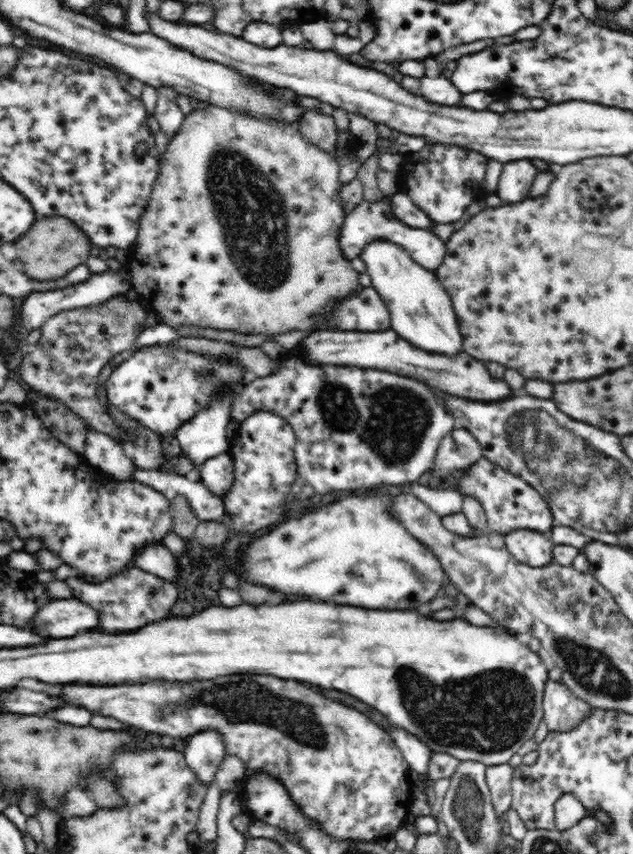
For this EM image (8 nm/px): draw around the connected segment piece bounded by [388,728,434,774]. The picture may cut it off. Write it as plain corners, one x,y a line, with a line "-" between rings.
390,728
388,734
390,734
390,738
407,760
409,768
415,770
419,774
426,773
430,757
434,752
430,750
424,742
418,740
416,736
408,734
408,732
402,730
402,728

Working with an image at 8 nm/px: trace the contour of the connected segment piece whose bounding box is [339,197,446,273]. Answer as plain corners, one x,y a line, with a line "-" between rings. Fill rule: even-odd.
388,197
378,200
378,202
362,200
351,213
345,216
342,223
339,234
339,247
343,257
346,260
354,260
369,242
382,239
389,240
405,248
414,262
434,273
440,268
440,264
446,256
446,243
432,231
424,228
410,228
393,217

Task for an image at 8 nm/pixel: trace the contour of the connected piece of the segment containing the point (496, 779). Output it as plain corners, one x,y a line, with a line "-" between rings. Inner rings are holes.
508,763
486,768
486,784
490,789
492,805
494,805
494,811
496,811
498,819
501,819
504,813
511,810
513,770
514,768

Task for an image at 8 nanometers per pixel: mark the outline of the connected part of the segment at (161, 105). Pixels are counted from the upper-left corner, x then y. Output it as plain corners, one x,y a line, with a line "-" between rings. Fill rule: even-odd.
160,86
157,90
157,104
153,113
166,138
170,138
180,130
185,122
185,114
177,105
178,93
171,86

